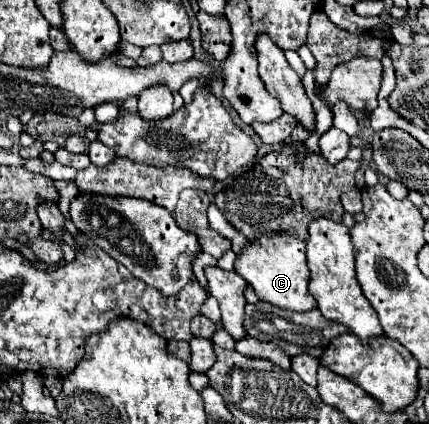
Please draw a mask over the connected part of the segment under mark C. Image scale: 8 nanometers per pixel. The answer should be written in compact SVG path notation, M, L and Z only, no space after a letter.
M286 234L256 238L242 250L234 264L234 270L254 288L260 300L270 302L272 306L294 312L306 312L316 308L316 302L308 292L310 270L306 264L306 242L298 238Z

